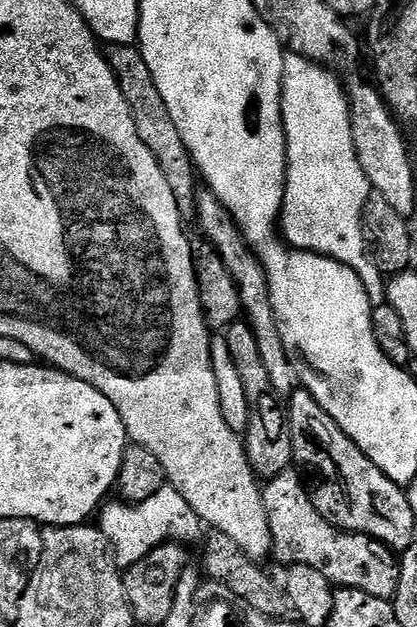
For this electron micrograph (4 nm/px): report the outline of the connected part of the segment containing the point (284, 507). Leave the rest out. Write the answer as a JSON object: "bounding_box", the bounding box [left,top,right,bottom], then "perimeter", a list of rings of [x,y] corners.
{"bounding_box":[261,467,401,601],"perimeter":[[[290,467],[264,482],[261,498],[271,527],[272,560],[277,560],[276,564],[281,567],[315,567],[315,571],[327,575],[334,587],[367,591],[367,595],[375,595],[384,601],[396,597],[401,574],[398,554],[367,535],[346,533],[323,519],[313,506],[310,490],[307,485],[305,489],[300,476],[302,474],[296,468]]]}

